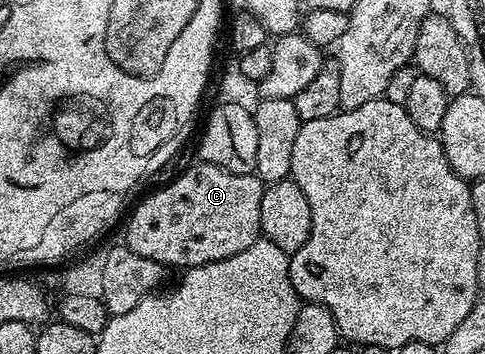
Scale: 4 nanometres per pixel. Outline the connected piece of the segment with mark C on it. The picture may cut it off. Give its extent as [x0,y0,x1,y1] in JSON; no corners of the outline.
[126,161,265,269]

